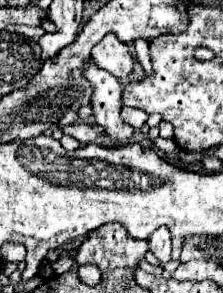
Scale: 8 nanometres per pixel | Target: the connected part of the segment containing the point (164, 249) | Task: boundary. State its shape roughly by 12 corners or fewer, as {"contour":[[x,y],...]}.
{"contour":[[159,227],[149,251],[165,265],[171,261],[171,233]]}

